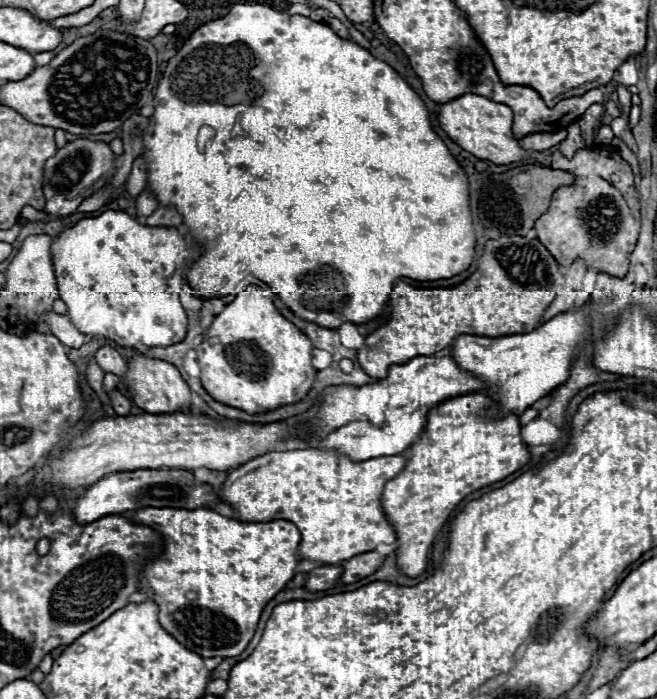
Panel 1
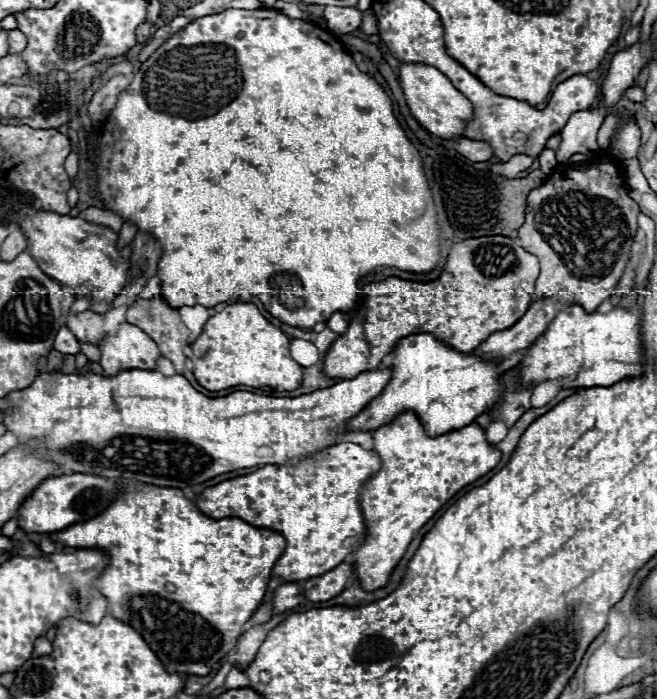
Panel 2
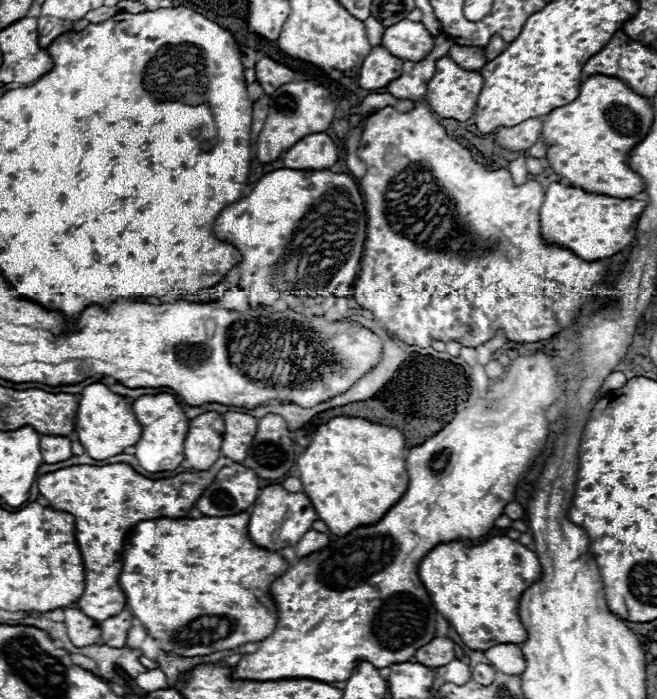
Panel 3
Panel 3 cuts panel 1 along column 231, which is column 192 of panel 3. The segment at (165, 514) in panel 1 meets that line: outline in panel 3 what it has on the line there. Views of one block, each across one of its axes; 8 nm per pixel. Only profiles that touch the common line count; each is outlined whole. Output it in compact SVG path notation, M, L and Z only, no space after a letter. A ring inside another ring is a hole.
M240 512L236 516L220 516L220 518L210 518L210 516L202 516L202 518L156 518L156 520L144 520L144 522L130 528L130 532L126 534L126 540L124 540L120 586L126 594L128 610L142 622L148 636L152 636L160 644L160 650L174 652L176 656L190 658L190 656L212 654L212 652L218 652L218 650L230 650L230 648L236 648L240 644L246 644L246 642L256 642L256 640L262 640L262 638L266 638L274 632L278 616L276 616L276 606L274 606L274 602L268 594L268 588L276 578L280 578L286 572L288 562L282 560L280 554L276 554L276 552L258 548L248 538L248 520L250 520L250 514Z

